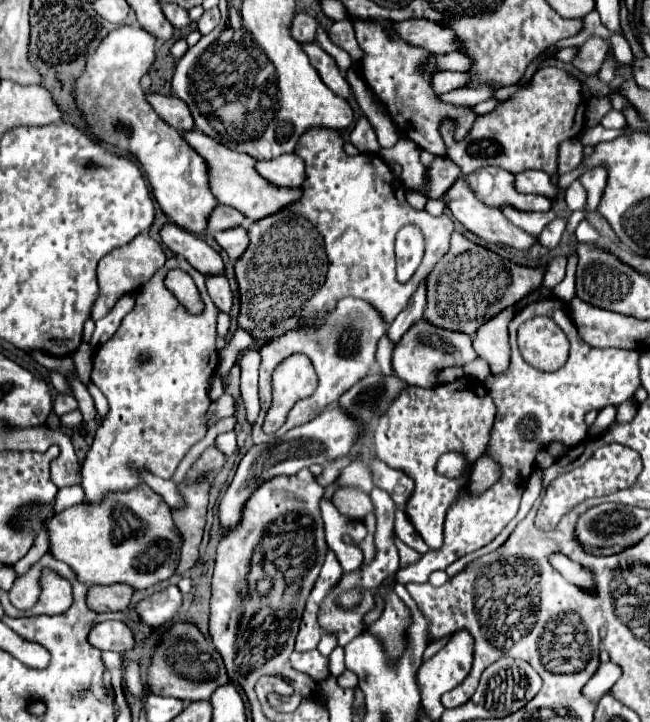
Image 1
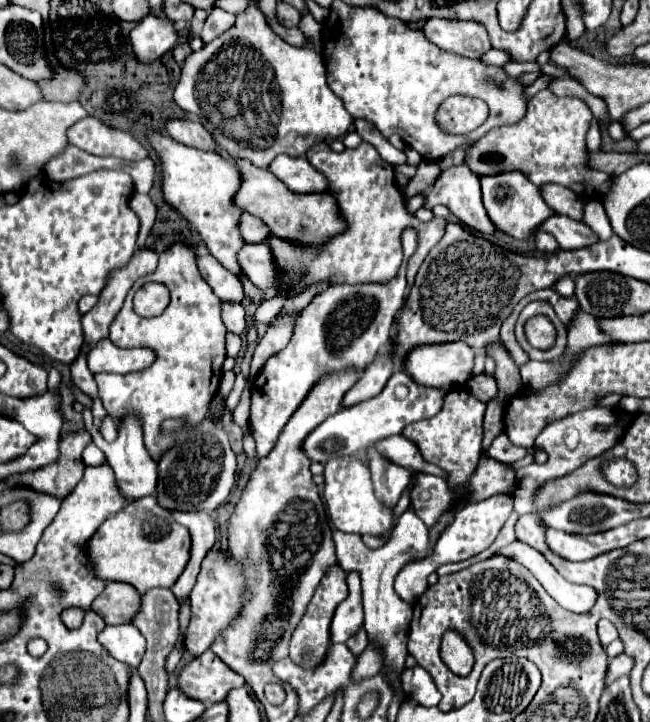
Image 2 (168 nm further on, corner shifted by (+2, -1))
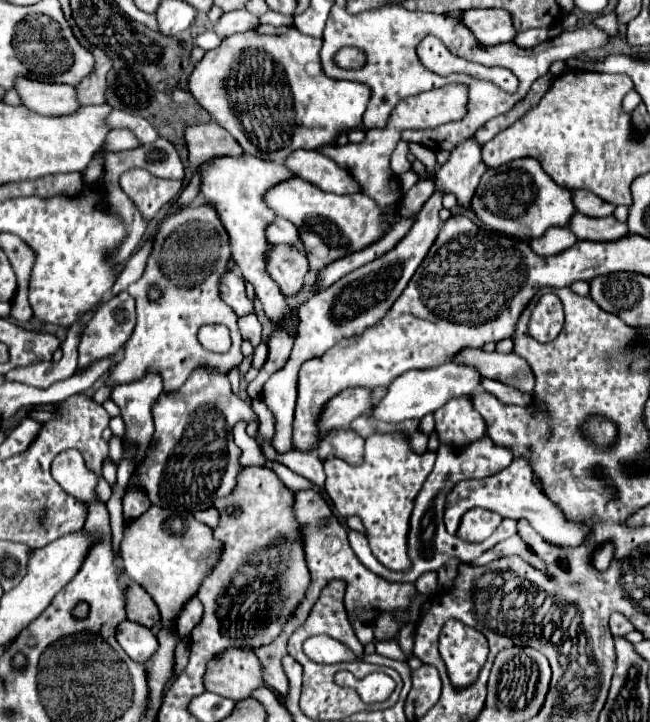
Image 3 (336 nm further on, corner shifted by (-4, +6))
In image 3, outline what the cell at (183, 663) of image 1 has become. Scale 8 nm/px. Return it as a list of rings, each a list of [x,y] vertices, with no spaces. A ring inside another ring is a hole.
[[[228,649],[206,673],[206,689],[232,701],[248,699],[262,685],[262,663],[246,649]]]

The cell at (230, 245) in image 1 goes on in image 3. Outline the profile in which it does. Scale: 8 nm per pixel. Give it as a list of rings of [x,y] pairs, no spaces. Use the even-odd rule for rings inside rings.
[[[272,245],[268,269],[272,279],[278,283],[282,295],[292,297],[298,295],[304,287],[306,275],[310,271],[308,257],[302,249],[294,249],[290,245]]]

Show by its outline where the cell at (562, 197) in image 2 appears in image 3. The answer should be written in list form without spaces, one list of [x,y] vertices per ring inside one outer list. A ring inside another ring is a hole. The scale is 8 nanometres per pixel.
[[[586,189],[574,191],[574,205],[582,215],[588,215],[588,217],[608,217],[616,209],[616,205],[600,199],[598,195],[594,195]]]

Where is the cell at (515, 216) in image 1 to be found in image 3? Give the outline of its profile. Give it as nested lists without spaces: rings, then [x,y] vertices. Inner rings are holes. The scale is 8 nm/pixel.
[[[582,213],[574,215],[574,221],[570,221],[570,231],[578,239],[588,239],[588,241],[618,241],[630,235],[628,225],[616,221],[616,217],[594,219]]]

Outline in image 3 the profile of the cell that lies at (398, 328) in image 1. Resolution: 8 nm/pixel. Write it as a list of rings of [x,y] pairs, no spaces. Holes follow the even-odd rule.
[[[342,389],[334,397],[326,401],[322,407],[322,415],[318,417],[318,437],[322,439],[326,433],[336,429],[348,429],[350,421],[370,407],[368,389]]]

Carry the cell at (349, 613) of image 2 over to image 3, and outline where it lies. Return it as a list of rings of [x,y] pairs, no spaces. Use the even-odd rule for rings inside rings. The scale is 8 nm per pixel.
[[[352,621],[352,627],[354,627],[356,637],[360,639],[362,645],[368,645],[368,643],[374,641],[374,631],[372,631],[368,625],[364,625],[364,623],[360,623],[360,621]]]

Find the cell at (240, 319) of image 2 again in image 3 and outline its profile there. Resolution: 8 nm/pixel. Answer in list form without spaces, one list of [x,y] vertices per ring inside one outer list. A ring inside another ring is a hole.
[[[250,315],[250,317],[240,317],[238,319],[238,327],[240,327],[240,333],[246,341],[252,343],[252,347],[258,347],[258,343],[262,341],[262,325],[260,321],[256,319],[256,315]]]

